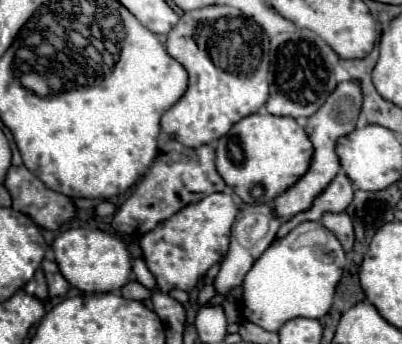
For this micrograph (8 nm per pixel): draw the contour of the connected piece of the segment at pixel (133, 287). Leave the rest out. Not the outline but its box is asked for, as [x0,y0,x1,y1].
[121,280,155,302]

